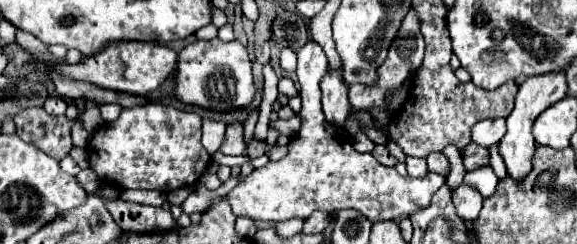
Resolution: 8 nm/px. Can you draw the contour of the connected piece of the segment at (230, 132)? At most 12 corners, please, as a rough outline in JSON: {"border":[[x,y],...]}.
{"border":[[243,123],[227,125],[221,151],[243,155]]}

